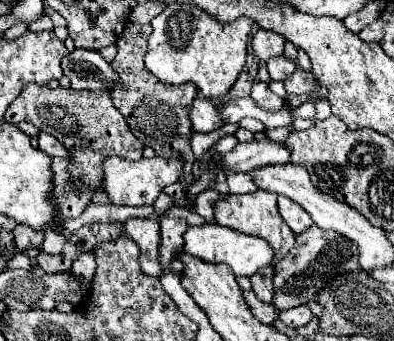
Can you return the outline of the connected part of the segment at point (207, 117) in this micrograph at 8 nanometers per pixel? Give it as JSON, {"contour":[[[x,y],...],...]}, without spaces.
{"contour":[[[194,99],[192,101],[192,109],[190,109],[190,121],[192,121],[192,129],[198,133],[210,133],[216,127],[222,127],[222,117],[216,109],[216,105],[210,99]]]}

